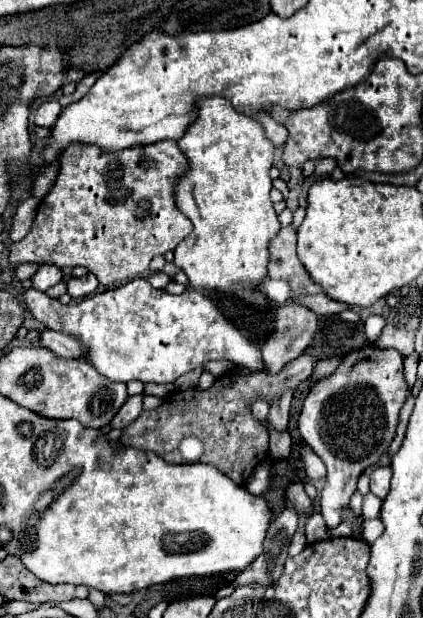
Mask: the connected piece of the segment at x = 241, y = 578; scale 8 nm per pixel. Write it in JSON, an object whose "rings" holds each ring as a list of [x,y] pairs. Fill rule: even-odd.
{"rings":[[[284,507],[280,515],[274,517],[274,523],[270,525],[266,539],[264,539],[264,551],[252,561],[252,565],[236,575],[236,587],[238,585],[274,585],[284,569],[284,561],[288,557],[288,545],[292,541],[292,535],[298,527],[298,511]]]}

